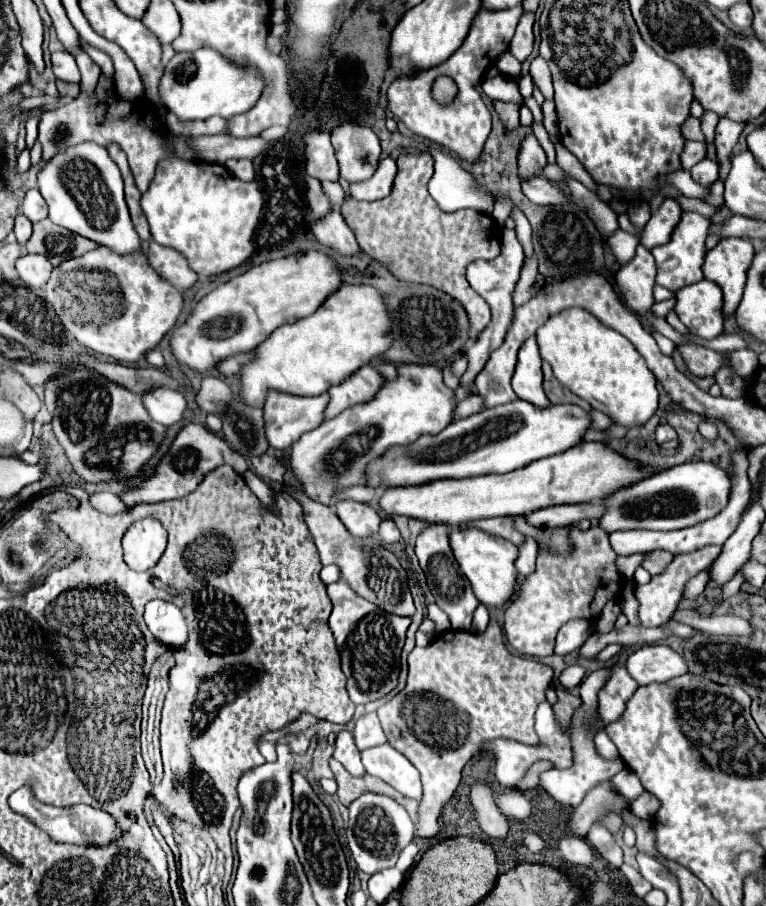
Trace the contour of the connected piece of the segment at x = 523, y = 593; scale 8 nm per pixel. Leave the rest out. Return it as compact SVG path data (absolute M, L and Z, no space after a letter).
M570 526L570 540L574 550L568 556L538 556L534 576L524 578L518 594L510 606L506 606L506 640L524 656L552 656L556 634L568 620L598 618L604 604L612 598L618 598L622 592L622 576L616 570L616 554L608 542L608 534L602 528L582 532L578 526Z

